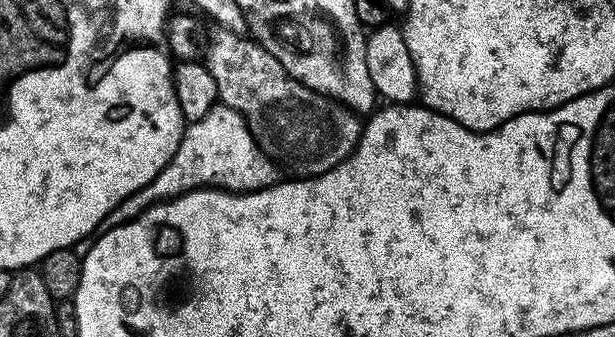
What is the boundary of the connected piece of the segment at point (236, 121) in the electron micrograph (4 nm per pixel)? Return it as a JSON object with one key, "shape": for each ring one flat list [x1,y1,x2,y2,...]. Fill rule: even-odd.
{"shape":[[216,102,205,114,205,118,192,120,184,127,181,146,177,146,177,154,141,190,129,194,98,227,100,233,113,230,117,226,129,223,134,216,140,216,147,208,165,200,172,200,175,196,184,196,187,192,194,192,197,188,210,186,221,188,225,192,256,192,258,188,267,188,276,183,276,161,266,156,259,148,259,141,251,132,247,120,237,110]]}

